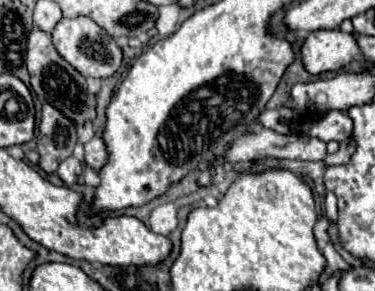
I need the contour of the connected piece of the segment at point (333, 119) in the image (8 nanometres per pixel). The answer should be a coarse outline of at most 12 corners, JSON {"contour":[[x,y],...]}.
{"contour":[[347,111],[321,116],[309,130],[323,142],[343,142],[353,134]]}

